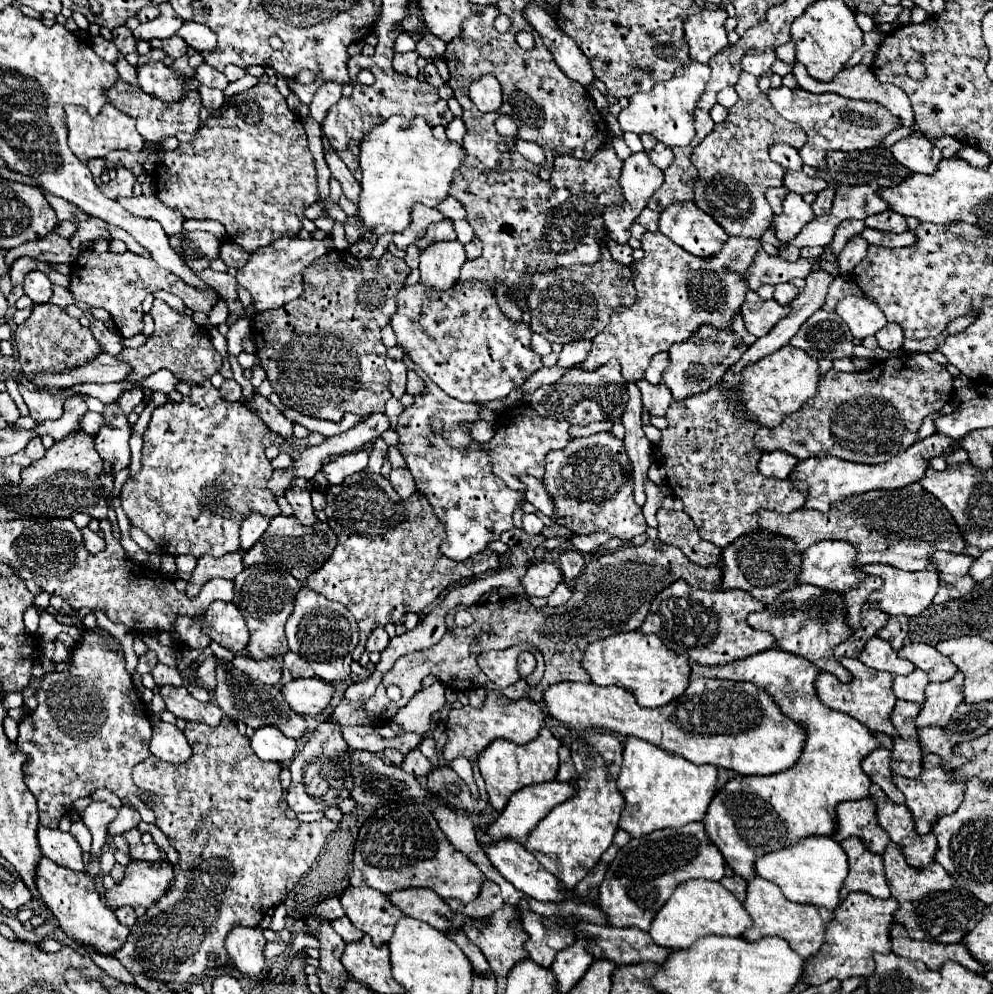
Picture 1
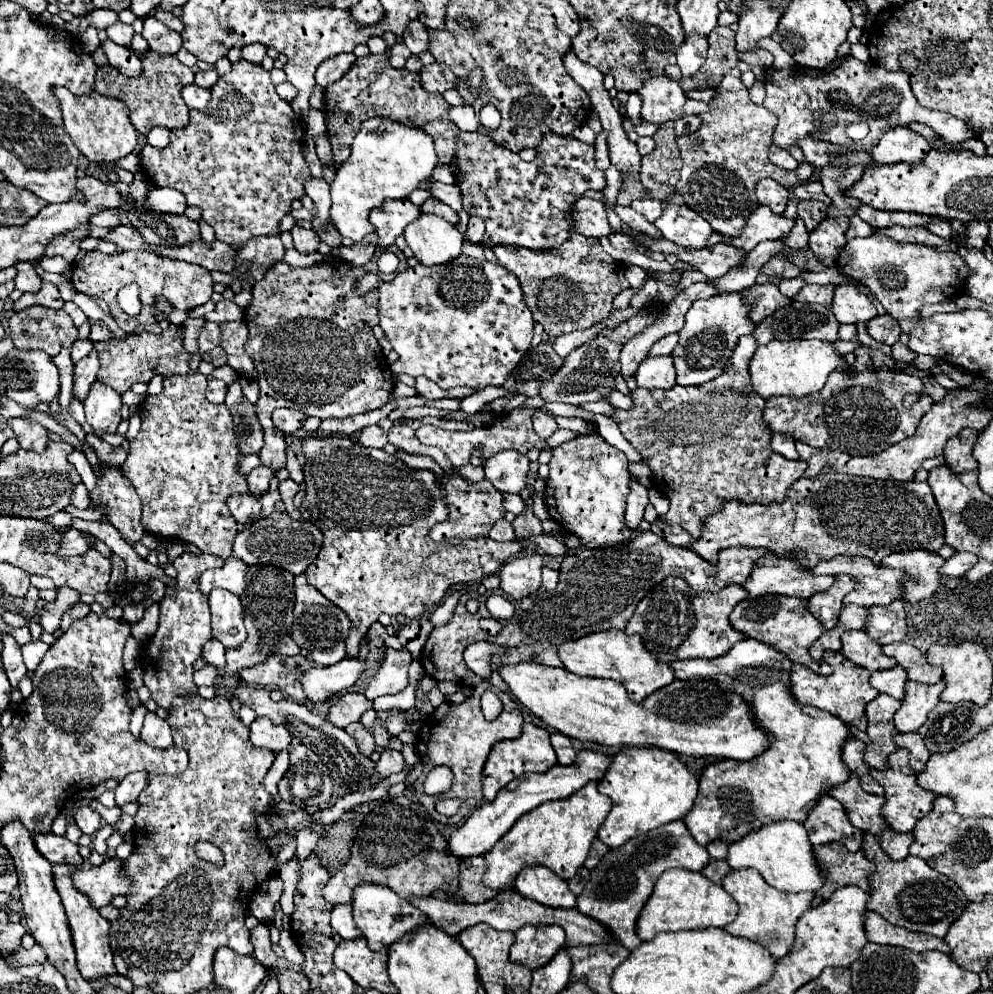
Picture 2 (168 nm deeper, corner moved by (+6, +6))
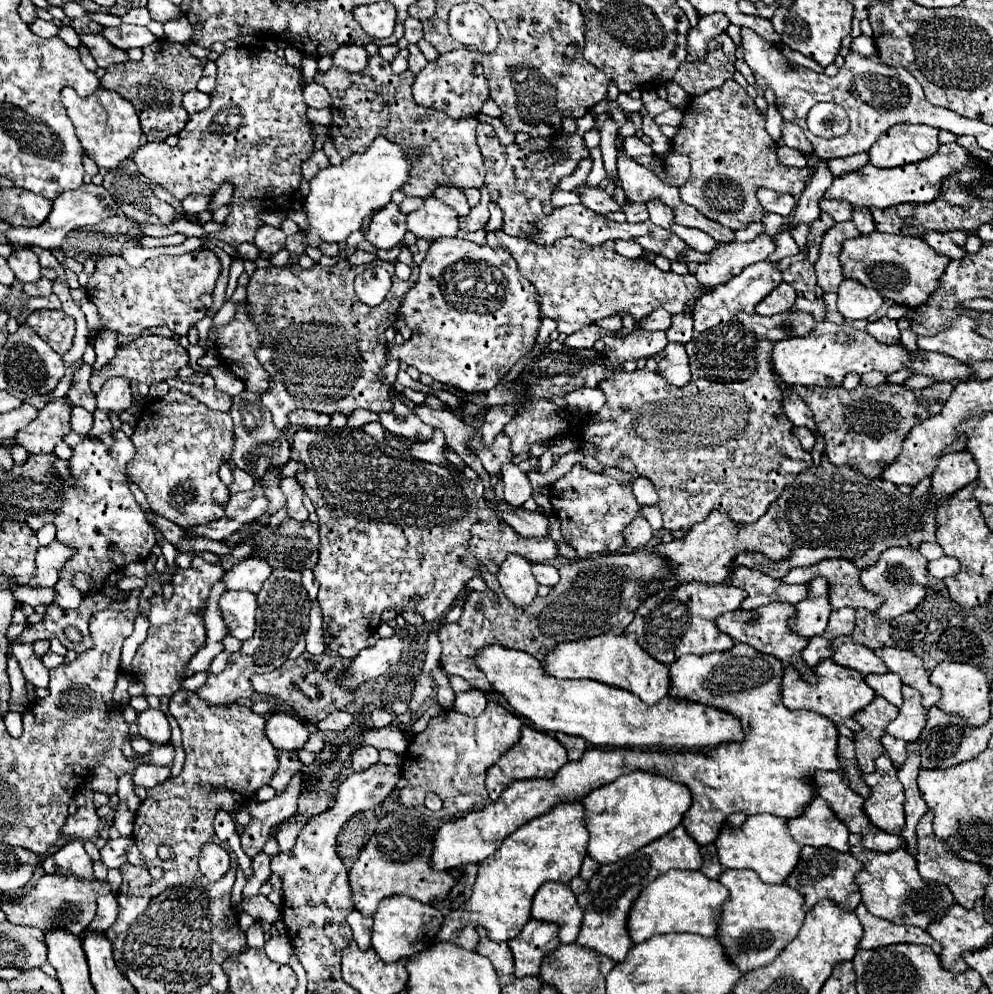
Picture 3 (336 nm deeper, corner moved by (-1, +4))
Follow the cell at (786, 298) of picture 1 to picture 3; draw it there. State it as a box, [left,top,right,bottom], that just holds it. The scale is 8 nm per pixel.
[768,231,800,263]

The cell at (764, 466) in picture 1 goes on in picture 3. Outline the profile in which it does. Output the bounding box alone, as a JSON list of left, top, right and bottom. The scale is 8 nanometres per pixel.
[794,427,816,451]

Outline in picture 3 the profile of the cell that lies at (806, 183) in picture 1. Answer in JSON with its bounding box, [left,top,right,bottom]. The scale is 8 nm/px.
[820,199,852,221]

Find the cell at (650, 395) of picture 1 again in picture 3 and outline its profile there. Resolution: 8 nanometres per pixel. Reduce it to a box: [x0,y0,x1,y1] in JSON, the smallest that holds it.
[654,343,690,387]

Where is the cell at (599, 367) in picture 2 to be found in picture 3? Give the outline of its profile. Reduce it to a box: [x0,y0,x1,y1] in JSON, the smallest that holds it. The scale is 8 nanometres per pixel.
[594,329,668,361]

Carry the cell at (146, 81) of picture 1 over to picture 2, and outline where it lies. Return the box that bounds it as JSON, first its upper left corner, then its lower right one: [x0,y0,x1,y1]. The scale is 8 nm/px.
[101,39,143,79]

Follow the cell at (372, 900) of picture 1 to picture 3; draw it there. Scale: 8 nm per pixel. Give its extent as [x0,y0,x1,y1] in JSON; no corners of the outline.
[372,895,442,961]

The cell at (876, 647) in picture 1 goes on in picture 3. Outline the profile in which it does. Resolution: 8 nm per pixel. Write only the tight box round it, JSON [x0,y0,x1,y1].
[830,635,888,675]

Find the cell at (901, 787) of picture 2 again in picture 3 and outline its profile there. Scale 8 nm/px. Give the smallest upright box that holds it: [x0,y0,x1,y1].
[864,755,904,835]

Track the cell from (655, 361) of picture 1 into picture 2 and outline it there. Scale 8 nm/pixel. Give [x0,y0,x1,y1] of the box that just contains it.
[649,335,677,357]

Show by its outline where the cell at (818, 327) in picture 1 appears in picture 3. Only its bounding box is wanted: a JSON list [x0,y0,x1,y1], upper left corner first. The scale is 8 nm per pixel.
[736,311,816,343]

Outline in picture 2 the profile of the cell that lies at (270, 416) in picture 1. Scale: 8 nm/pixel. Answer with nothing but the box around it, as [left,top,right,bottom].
[271,409,305,435]

